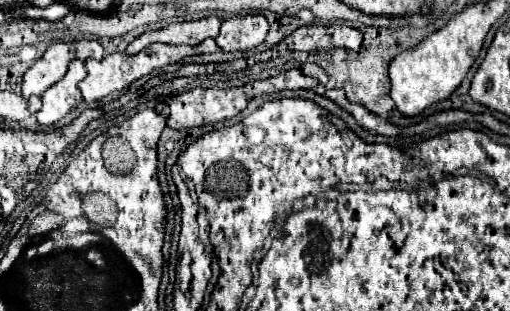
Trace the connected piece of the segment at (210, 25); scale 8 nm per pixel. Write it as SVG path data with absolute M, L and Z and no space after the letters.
M206 17L206 19L198 19L198 21L188 21L188 23L172 23L164 29L156 29L156 31L146 31L144 35L136 37L126 53L128 55L136 55L140 53L144 47L148 47L150 43L172 43L172 45L198 45L202 43L206 37L218 37L218 29L220 29L220 19L218 17Z

